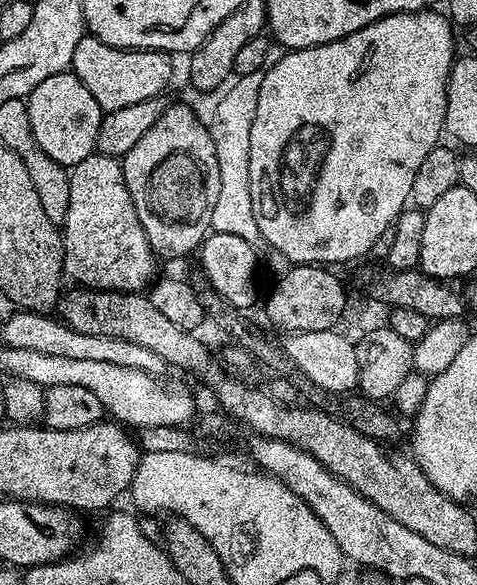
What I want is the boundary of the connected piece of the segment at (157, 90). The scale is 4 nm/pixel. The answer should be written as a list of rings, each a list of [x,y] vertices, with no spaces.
[[[86,36],[75,47],[71,73],[81,81],[83,88],[87,88],[87,92],[91,92],[91,96],[95,96],[102,111],[108,112],[164,95],[173,78],[173,62],[174,59],[162,50],[124,50]]]

